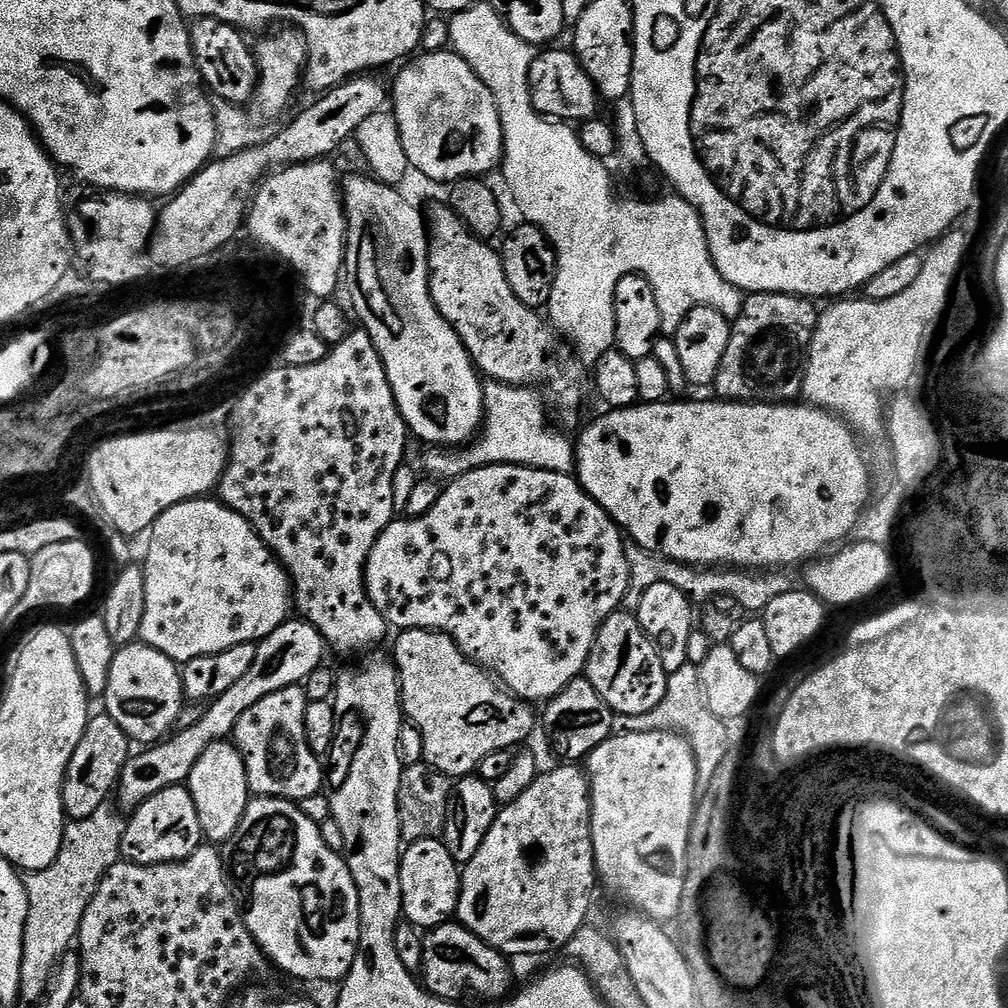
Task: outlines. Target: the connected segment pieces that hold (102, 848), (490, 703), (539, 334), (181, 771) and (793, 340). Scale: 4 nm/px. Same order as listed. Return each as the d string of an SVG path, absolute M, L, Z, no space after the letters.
M109 802L98 806L90 818L72 820L64 829L64 848L58 858L46 870L35 873L27 883L29 905L23 952L24 972L28 976L28 1002L36 1002L40 995L45 995L54 965L67 955L69 947L71 944L73 947L79 937L82 918L104 876L121 861L120 843L126 827L123 814L115 803Z
M410 628L397 636L394 660L407 677L402 684L406 712L424 735L424 760L437 773L464 776L487 756L523 740L525 743L538 727L533 705L505 690L495 679L488 680L489 673L469 659L452 637L428 628Z
M440 204L437 208L432 208L429 212L426 212L426 231L428 233L428 285L432 291L432 297L436 303L436 308L440 313L446 317L452 324L452 329L460 335L460 340L464 344L464 349L472 355L472 363L476 365L477 369L485 377L498 380L502 384L515 384L517 386L541 386L545 384L548 387L548 396L546 392L546 400L552 408L556 411L556 416L565 424L563 427L576 428L581 427L580 424L580 407L584 404L584 372L571 360L568 356L559 356L556 353L556 339L558 339L557 333L550 327L549 321L545 319L543 315L537 309L526 306L519 298L518 294L514 294L514 290L510 286L510 282L506 276L506 270L504 269L504 262L499 251L496 252L491 248L487 239L481 239L475 233L471 231L468 225L465 224L463 217L460 216L459 212L455 207L450 206L447 208L446 205Z
M289 618L282 626L278 626L274 636L277 640L273 648L257 651L254 666L250 666L250 670L242 678L238 678L238 682L230 686L226 694L216 697L209 707L212 709L201 720L194 721L189 728L181 727L175 734L145 747L137 756L135 753L129 759L128 765L122 770L118 785L118 797L120 796L121 800L119 803L125 809L135 810L154 794L183 785L194 770L198 758L202 758L204 751L216 740L228 740L236 731L238 718L242 718L242 714L246 714L250 706L262 702L266 694L286 690L295 684L303 685L308 676L314 674L314 670L325 663L324 635L307 620Z
M781 292L753 295L732 324L730 342L722 354L722 366L718 366L715 395L757 404L795 401L803 393L806 353L818 317L818 308L812 304L811 299L783 296Z

